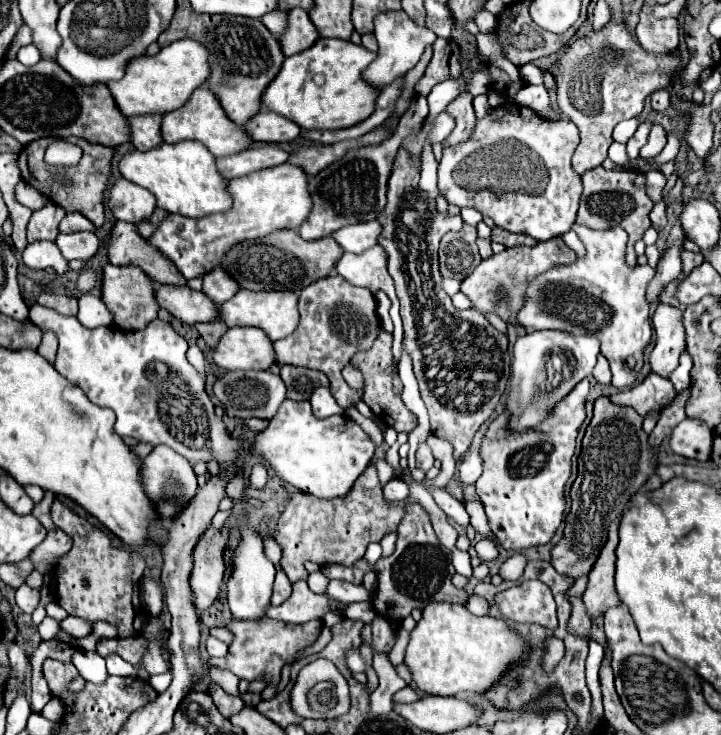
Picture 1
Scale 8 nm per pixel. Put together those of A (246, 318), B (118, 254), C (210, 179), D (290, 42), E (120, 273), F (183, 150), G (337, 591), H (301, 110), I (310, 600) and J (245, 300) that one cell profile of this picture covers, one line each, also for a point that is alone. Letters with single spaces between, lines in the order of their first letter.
A J
B
C F
D
E
G
H
I

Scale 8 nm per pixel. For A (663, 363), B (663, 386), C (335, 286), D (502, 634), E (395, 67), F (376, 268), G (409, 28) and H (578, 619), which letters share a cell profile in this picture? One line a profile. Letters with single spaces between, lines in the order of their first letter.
A
B
C
D
E G
F
H

